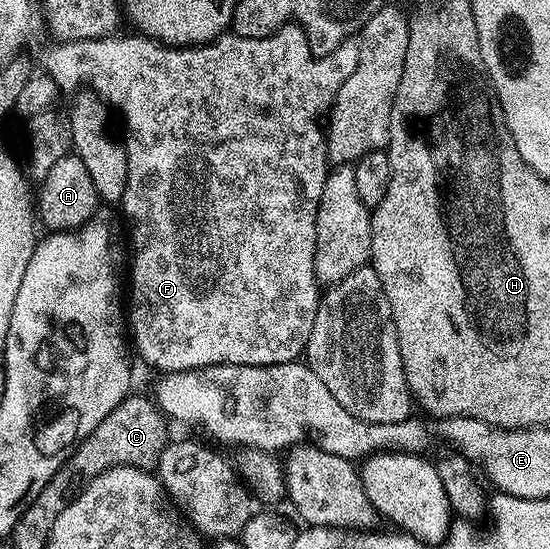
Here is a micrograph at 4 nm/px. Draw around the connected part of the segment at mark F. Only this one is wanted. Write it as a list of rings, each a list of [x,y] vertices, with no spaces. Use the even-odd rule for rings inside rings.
[[[292,23],[285,26],[277,33],[271,34],[263,39],[247,39],[236,35],[222,35],[208,45],[187,45],[178,47],[175,45],[163,45],[152,37],[101,37],[98,41],[63,41],[53,43],[53,46],[45,53],[44,72],[58,83],[64,81],[93,81],[92,92],[96,93],[100,100],[104,101],[110,110],[117,109],[121,121],[125,124],[125,158],[127,159],[127,187],[123,191],[119,202],[119,208],[125,212],[125,221],[129,224],[129,241],[133,244],[133,266],[129,269],[129,301],[127,297],[127,329],[131,334],[131,345],[137,353],[149,365],[161,369],[165,373],[183,373],[187,369],[203,369],[207,365],[278,365],[288,361],[296,361],[305,352],[305,345],[309,342],[313,320],[317,314],[317,302],[319,300],[319,282],[313,271],[313,260],[315,259],[315,235],[317,234],[317,212],[319,211],[319,199],[323,195],[323,183],[327,172],[327,118],[333,107],[333,101],[337,93],[347,83],[351,71],[359,63],[360,44],[352,40],[344,41],[331,55],[326,57],[315,57],[309,50],[309,41],[299,25]]]

